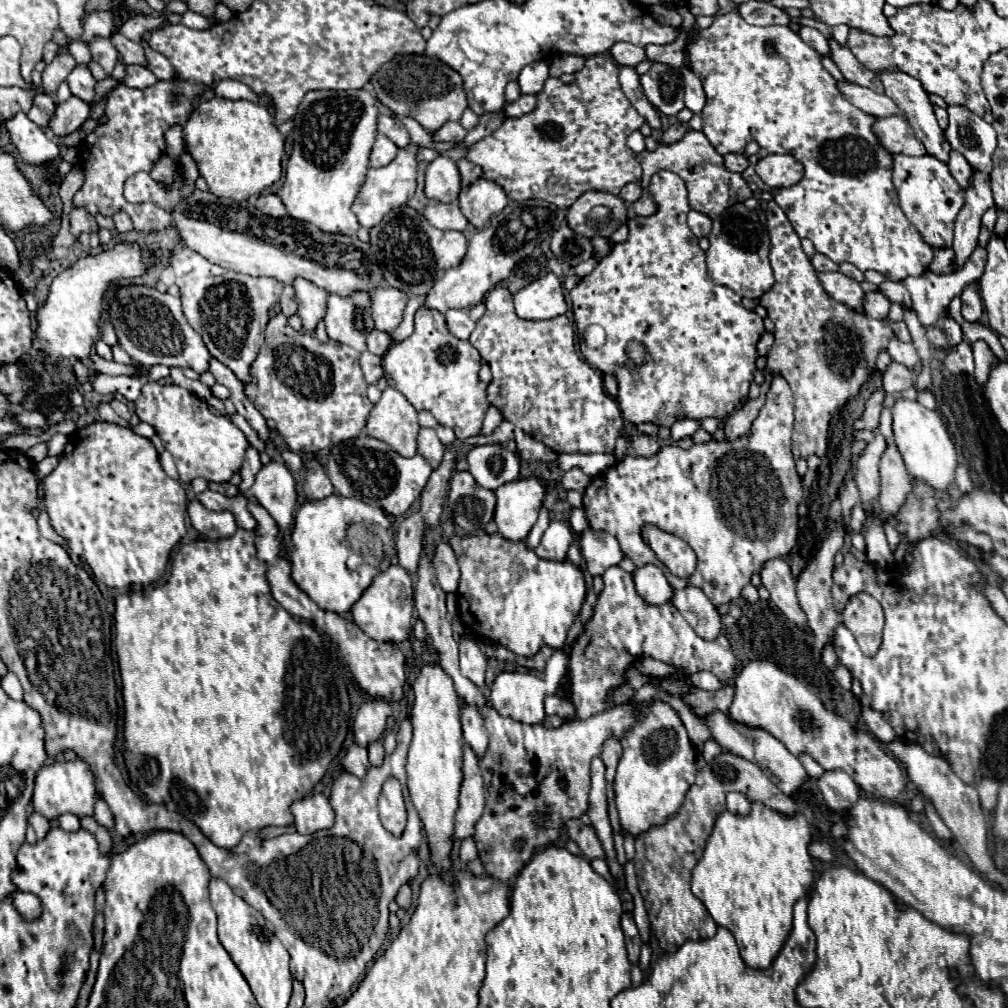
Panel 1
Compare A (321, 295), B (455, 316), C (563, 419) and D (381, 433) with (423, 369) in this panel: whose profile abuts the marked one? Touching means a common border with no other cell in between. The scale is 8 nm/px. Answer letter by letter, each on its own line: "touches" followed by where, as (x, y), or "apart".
A: apart
B: touches (450, 331)
C: touches (475, 348)
D: touches (404, 396)

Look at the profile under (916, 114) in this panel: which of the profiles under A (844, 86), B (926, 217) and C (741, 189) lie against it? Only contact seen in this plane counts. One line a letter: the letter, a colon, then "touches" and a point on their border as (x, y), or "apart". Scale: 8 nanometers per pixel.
A: touches (894, 102)
B: touches (936, 157)
C: apart

